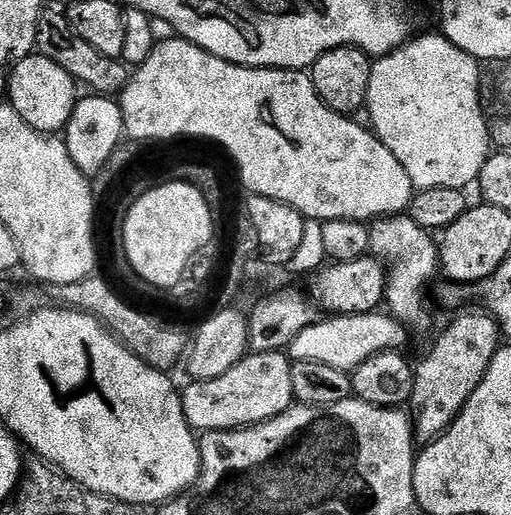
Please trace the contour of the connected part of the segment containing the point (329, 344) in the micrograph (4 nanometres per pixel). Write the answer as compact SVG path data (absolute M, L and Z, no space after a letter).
M388 313L325 317L303 329L303 333L291 341L287 354L293 363L315 361L331 365L331 369L352 373L359 365L363 365L363 361L367 361L367 357L375 357L375 353L404 348L409 335L410 332L403 324Z

